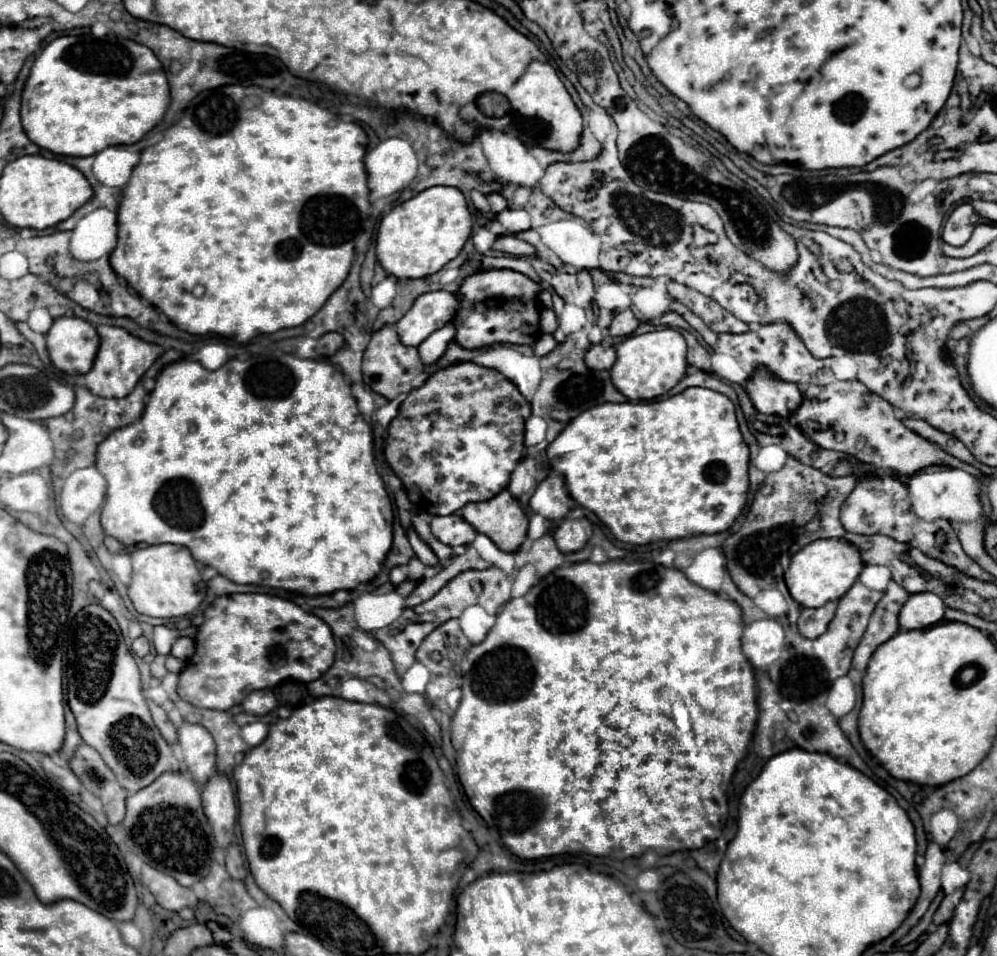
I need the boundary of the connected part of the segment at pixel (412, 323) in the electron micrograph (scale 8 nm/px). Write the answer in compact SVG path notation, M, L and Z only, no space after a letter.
M426 292L416 298L412 308L396 324L404 346L420 346L432 332L452 322L458 298L450 292Z

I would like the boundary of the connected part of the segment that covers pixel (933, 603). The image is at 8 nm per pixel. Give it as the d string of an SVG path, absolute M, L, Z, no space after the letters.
M932 592L912 594L900 610L902 630L924 630L938 624L944 616L944 602Z

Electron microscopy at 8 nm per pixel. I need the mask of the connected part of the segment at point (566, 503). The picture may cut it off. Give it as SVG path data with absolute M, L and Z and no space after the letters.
M552 472L544 482L540 482L530 498L530 508L546 520L562 520L572 508L572 498L564 486L564 478Z

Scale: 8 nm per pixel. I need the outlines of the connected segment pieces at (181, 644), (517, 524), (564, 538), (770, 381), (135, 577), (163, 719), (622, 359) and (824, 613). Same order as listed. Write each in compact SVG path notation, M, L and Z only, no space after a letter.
M180 636L172 646L172 656L180 660L188 660L194 654L194 640L190 636Z
M502 490L490 500L464 506L462 514L504 552L516 552L528 532L528 516L508 490Z
M564 518L562 524L556 528L552 534L556 546L560 552L578 552L582 550L592 536L592 524L586 518L574 520L574 518Z
M758 370L750 378L746 390L748 390L756 410L762 414L768 414L768 416L776 414L776 416L788 418L790 414L794 414L800 408L800 404L804 400L804 396L796 384L780 382L764 370Z
M156 544L134 550L132 558L132 580L128 596L136 612L156 618L176 618L194 612L206 596L206 582L202 580L198 566L184 546Z
M148 702L148 706L150 706L150 712L152 712L152 718L154 718L156 728L160 730L160 734L164 736L164 740L166 740L170 746L174 746L176 740L178 740L178 734L176 734L174 724L168 720L166 712L164 712L160 706L156 706L154 702Z
M662 328L642 336L628 336L616 346L616 364L610 370L612 384L632 402L666 394L686 374L686 340L678 330Z
M828 602L820 608L804 608L798 618L798 630L806 638L818 638L826 632L830 620L834 618L836 604Z

